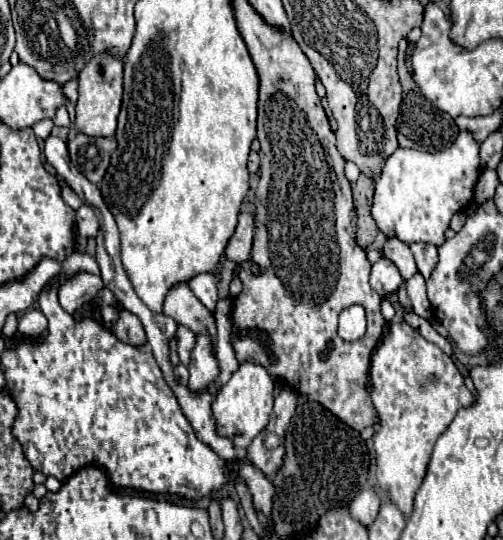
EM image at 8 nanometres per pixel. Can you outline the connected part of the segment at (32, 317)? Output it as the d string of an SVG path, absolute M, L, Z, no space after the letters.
M30 308L24 312L24 316L20 318L20 324L18 324L18 330L24 334L24 336L40 336L48 326L48 320L46 316L42 314L42 310L38 308Z

